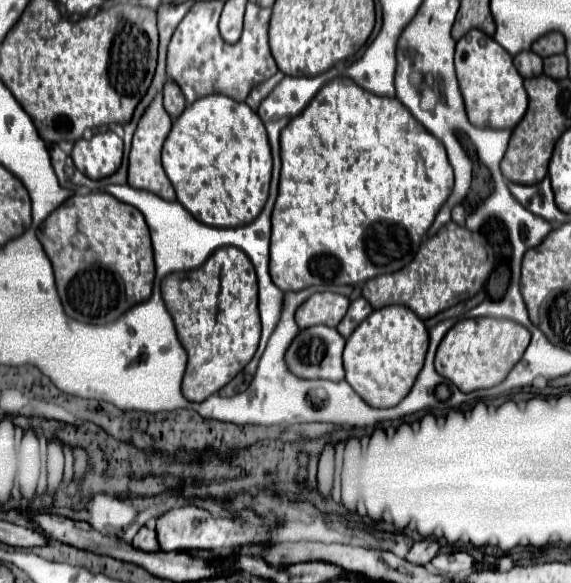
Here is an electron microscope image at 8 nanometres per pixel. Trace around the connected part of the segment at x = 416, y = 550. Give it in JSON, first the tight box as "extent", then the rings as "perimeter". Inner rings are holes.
{"extent":[406,539,440,567],"perimeter":[[[422,539],[422,541],[412,545],[412,549],[410,549],[406,559],[410,563],[418,563],[418,565],[426,567],[438,555],[438,551],[440,551],[440,543],[436,539]]]}

